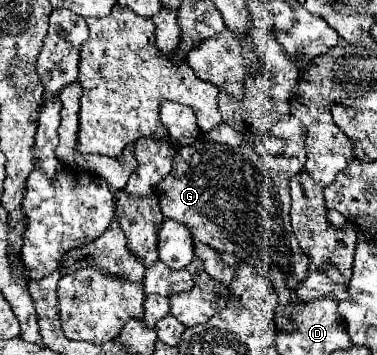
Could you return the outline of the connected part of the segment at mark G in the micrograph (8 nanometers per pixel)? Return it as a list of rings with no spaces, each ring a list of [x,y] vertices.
[[[286,120],[278,124],[276,134],[282,140],[288,140],[284,156],[278,158],[256,156],[256,152],[252,152],[252,148],[244,148],[244,144],[232,148],[198,140],[190,146],[182,146],[176,150],[172,170],[168,176],[164,176],[164,180],[160,180],[160,184],[156,184],[154,194],[160,200],[164,218],[184,224],[192,232],[194,240],[208,244],[216,252],[234,254],[238,260],[252,264],[258,272],[268,274],[268,280],[276,290],[294,290],[310,270],[310,260],[304,256],[304,252],[300,252],[298,240],[290,228],[290,178],[296,176],[296,172],[300,172],[306,164],[306,128],[300,124],[300,120]]]

